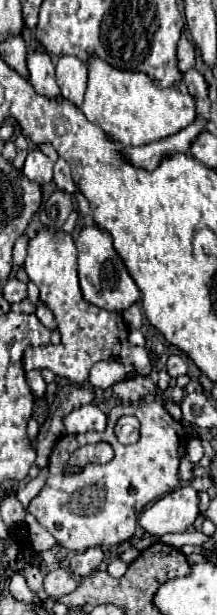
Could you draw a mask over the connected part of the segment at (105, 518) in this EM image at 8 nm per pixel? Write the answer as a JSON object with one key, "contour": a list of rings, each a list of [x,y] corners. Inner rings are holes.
{"contour":[[[134,376],[134,378],[126,378],[122,382],[116,384],[116,398],[122,402],[118,404],[110,414],[108,414],[108,428],[106,432],[86,432],[86,434],[64,434],[52,450],[50,456],[50,464],[48,464],[48,480],[44,484],[44,488],[40,490],[40,494],[28,504],[28,512],[32,516],[36,516],[36,520],[56,538],[56,542],[60,546],[64,546],[66,550],[74,550],[74,552],[84,552],[92,546],[116,546],[120,542],[126,542],[134,536],[136,524],[138,524],[138,516],[142,512],[142,508],[146,504],[150,504],[152,500],[158,500],[160,496],[168,494],[170,490],[174,490],[178,486],[178,462],[180,462],[180,446],[182,446],[182,456],[184,456],[184,448],[188,442],[188,432],[186,428],[174,420],[168,410],[164,408],[164,404],[156,398],[154,394],[156,384],[148,378],[148,376]],[[120,416],[136,416],[140,422],[140,440],[136,444],[120,444],[118,438],[114,436],[114,426],[118,422]],[[98,442],[108,442],[114,448],[114,460],[104,464],[104,468],[86,468],[80,474],[74,476],[64,476],[62,470],[66,466],[68,456],[86,446],[86,444],[98,444]]]}

